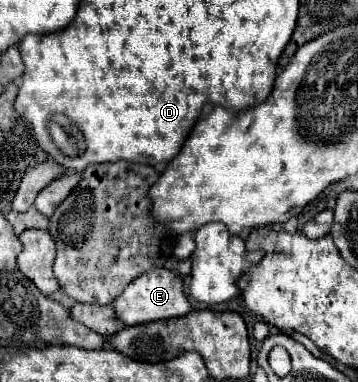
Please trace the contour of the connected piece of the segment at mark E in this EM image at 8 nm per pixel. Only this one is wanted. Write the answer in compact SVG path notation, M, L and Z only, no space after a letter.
M152 269L142 273L136 281L132 281L120 297L112 303L116 317L124 321L126 325L140 325L148 321L158 321L158 319L172 319L172 317L182 317L190 311L190 301L184 295L184 281L180 273L170 271L170 269Z

